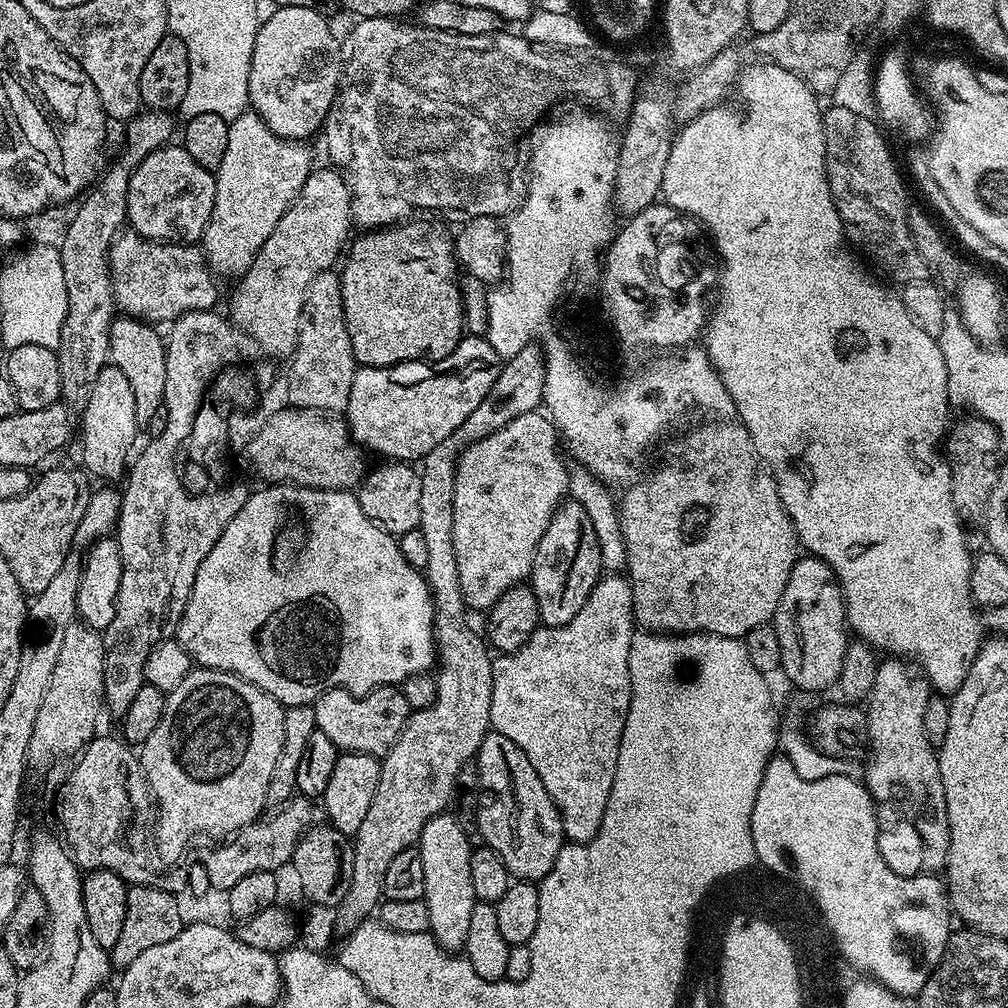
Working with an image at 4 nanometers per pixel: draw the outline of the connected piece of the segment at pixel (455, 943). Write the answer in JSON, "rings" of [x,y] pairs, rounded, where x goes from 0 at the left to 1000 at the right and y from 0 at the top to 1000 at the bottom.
{"rings":[[[438,808],[423,815],[415,834],[423,874],[420,893],[427,903],[425,924],[440,941],[449,946],[455,945],[460,939],[462,927],[466,924],[466,907],[474,896],[466,872],[466,851],[470,837],[464,834],[464,828],[451,809]]]}

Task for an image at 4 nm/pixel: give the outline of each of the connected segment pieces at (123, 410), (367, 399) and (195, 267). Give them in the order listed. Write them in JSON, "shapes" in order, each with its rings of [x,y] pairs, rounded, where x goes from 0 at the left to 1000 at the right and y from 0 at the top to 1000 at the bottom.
{"shapes":[[[[104,363],[95,372],[81,413],[83,413],[83,426],[80,429],[78,426],[77,437],[79,433],[79,444],[83,447],[82,463],[92,473],[95,471],[99,478],[115,478],[115,475],[118,477],[124,471],[125,461],[133,448],[131,439],[137,432],[133,390],[129,388],[129,378],[125,376],[125,371],[121,371],[121,367],[113,363]]],[[[461,332],[456,342],[442,355],[422,359],[404,357],[398,361],[388,361],[385,365],[354,364],[350,371],[350,382],[343,406],[343,420],[350,437],[358,445],[366,449],[374,448],[389,458],[416,458],[420,456],[435,438],[439,438],[445,431],[450,431],[466,411],[470,411],[474,399],[486,391],[486,383],[496,373],[498,354],[480,333]]],[[[123,228],[107,250],[107,268],[111,272],[111,293],[115,296],[116,307],[132,317],[163,323],[183,310],[215,305],[214,297],[218,294],[218,286],[214,283],[216,278],[194,242],[163,242]]]]}

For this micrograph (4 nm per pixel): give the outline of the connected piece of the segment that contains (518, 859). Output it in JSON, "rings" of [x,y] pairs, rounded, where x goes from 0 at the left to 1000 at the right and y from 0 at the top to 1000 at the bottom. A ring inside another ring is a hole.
{"rings":[[[486,724],[480,729],[470,751],[474,771],[474,801],[471,820],[483,840],[498,851],[504,866],[516,875],[535,875],[548,866],[554,847],[560,842],[562,830],[556,805],[542,788],[534,764],[526,760],[526,752],[518,748],[506,732]]]}

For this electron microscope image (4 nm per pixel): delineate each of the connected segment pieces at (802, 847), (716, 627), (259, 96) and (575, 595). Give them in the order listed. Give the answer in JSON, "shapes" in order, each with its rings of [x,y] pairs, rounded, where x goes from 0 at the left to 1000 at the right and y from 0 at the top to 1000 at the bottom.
{"shapes":[[[[771,748],[766,751],[756,768],[756,780],[752,780],[752,792],[748,792],[744,823],[748,831],[748,840],[752,851],[763,866],[767,867],[770,863],[774,864],[774,866],[783,865],[790,873],[794,873],[795,879],[801,879],[801,881],[810,884],[810,894],[817,897],[819,911],[825,913],[828,929],[833,929],[835,943],[841,944],[841,949],[844,952],[849,952],[851,958],[859,960],[863,969],[870,972],[875,978],[882,980],[887,987],[894,990],[907,989],[910,983],[914,981],[916,969],[921,968],[927,958],[931,958],[932,951],[936,949],[940,929],[946,924],[946,916],[944,917],[946,909],[942,904],[938,874],[932,868],[908,867],[909,869],[901,869],[883,863],[883,859],[873,846],[873,819],[869,798],[865,795],[865,789],[861,787],[861,783],[857,781],[856,777],[850,771],[848,774],[844,768],[801,774],[792,769],[792,764],[788,764],[788,760],[784,760],[781,752],[776,748]]],[[[726,417],[720,423],[694,423],[676,437],[668,436],[661,447],[663,460],[620,483],[619,493],[614,493],[615,521],[623,547],[621,570],[627,576],[627,610],[640,624],[655,629],[703,627],[737,633],[748,621],[763,618],[776,597],[776,585],[796,548],[794,535],[776,502],[766,467],[748,446],[741,423]]],[[[284,6],[265,13],[252,38],[252,54],[248,58],[248,85],[246,101],[249,110],[256,112],[260,121],[282,139],[305,140],[321,126],[321,118],[333,99],[339,74],[339,48],[329,37],[329,28],[313,8]]],[[[568,494],[561,495],[546,514],[546,518],[542,522],[542,530],[538,530],[538,534],[534,538],[534,546],[530,550],[528,559],[526,582],[534,593],[537,620],[542,623],[562,621],[562,617],[565,617],[573,609],[573,605],[577,605],[577,601],[581,601],[581,593],[585,593],[589,581],[596,573],[597,561],[593,530],[589,530],[589,522],[575,497]]]]}

